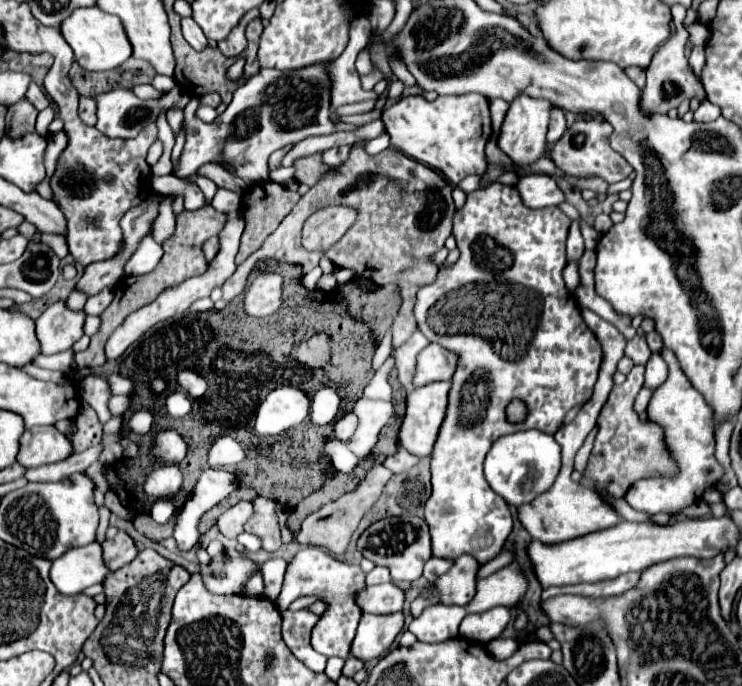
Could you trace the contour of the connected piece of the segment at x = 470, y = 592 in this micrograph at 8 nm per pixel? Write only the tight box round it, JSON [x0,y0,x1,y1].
[421,554,479,606]

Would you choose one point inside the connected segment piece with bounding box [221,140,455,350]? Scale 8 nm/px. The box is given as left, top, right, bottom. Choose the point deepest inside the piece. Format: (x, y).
(383, 246)

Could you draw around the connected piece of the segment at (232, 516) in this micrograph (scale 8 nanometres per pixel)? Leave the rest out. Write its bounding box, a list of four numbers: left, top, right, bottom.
[217,502,253,538]

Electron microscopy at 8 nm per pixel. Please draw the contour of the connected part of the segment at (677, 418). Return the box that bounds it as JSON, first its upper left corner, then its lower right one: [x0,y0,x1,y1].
[625,348,723,516]

